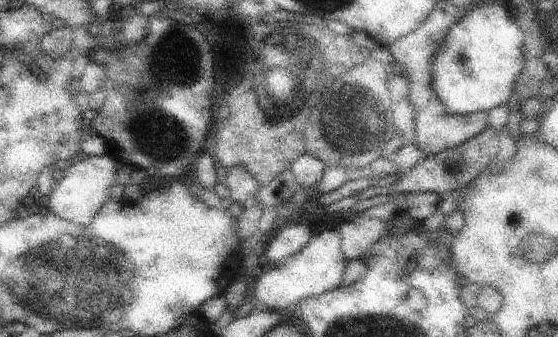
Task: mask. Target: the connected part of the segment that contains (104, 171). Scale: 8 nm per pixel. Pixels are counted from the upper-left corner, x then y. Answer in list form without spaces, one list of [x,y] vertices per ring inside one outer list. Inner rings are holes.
[[[109,154],[87,158],[85,162],[71,162],[71,166],[65,170],[63,178],[57,182],[53,192],[49,194],[49,208],[55,216],[63,218],[65,222],[77,224],[77,226],[89,226],[91,220],[97,216],[101,206],[109,202],[109,188],[115,184],[117,176],[117,162],[109,158]]]

